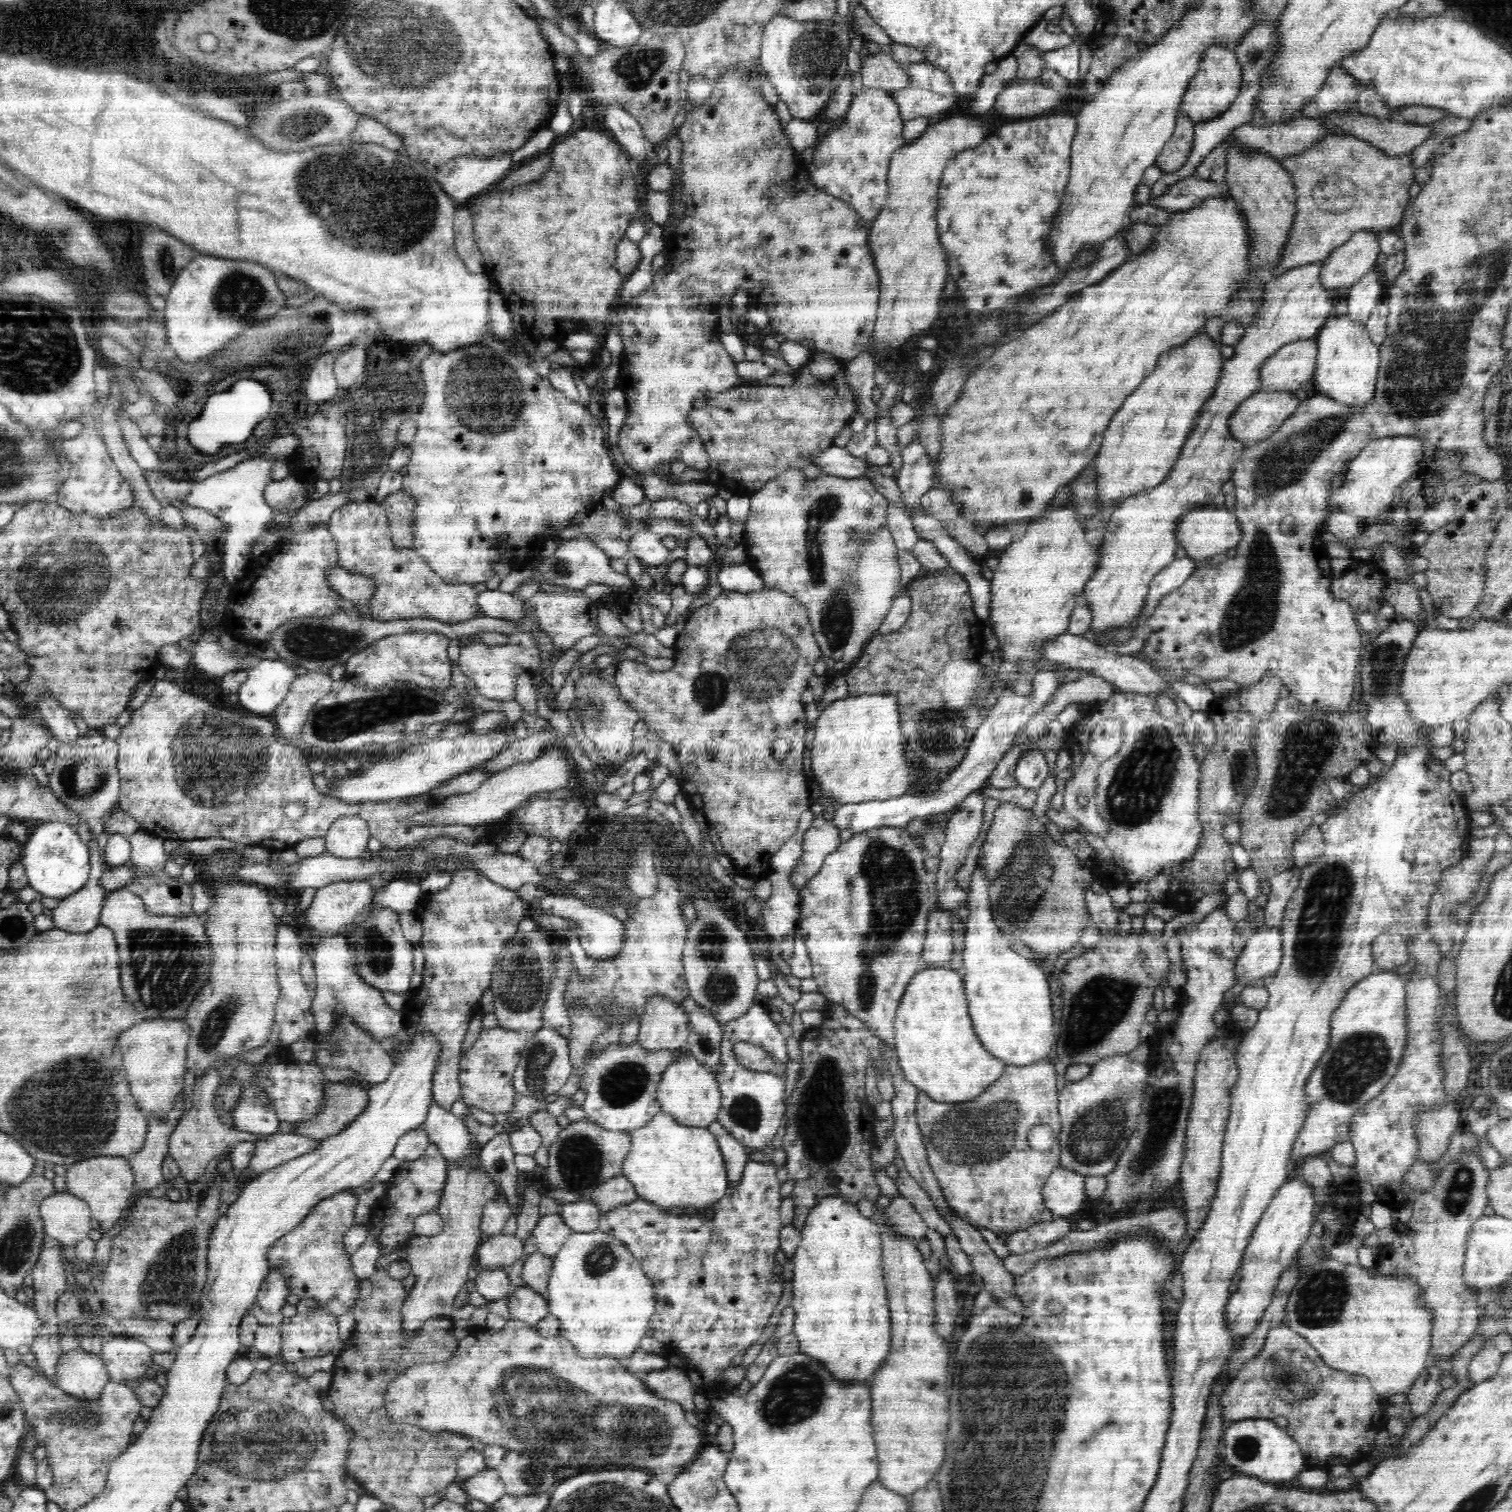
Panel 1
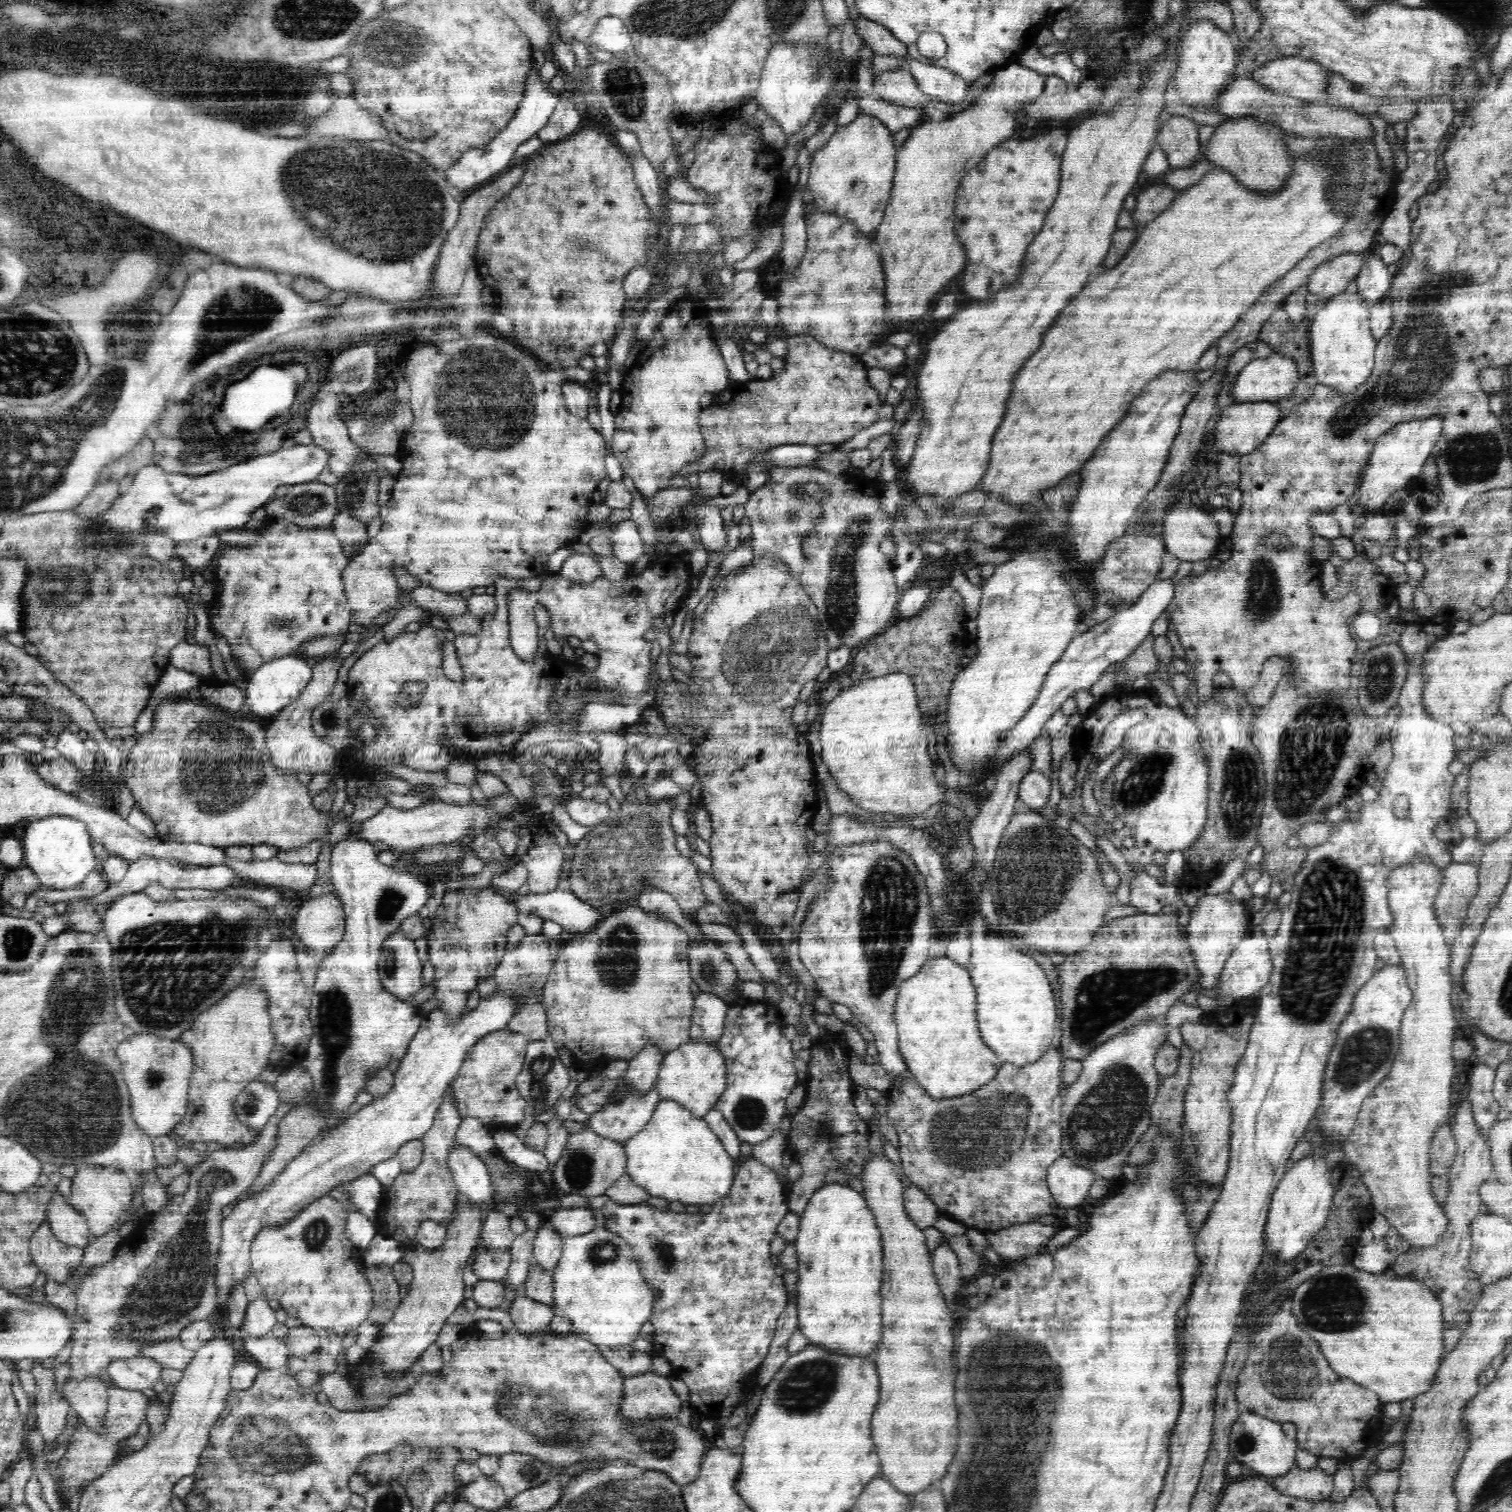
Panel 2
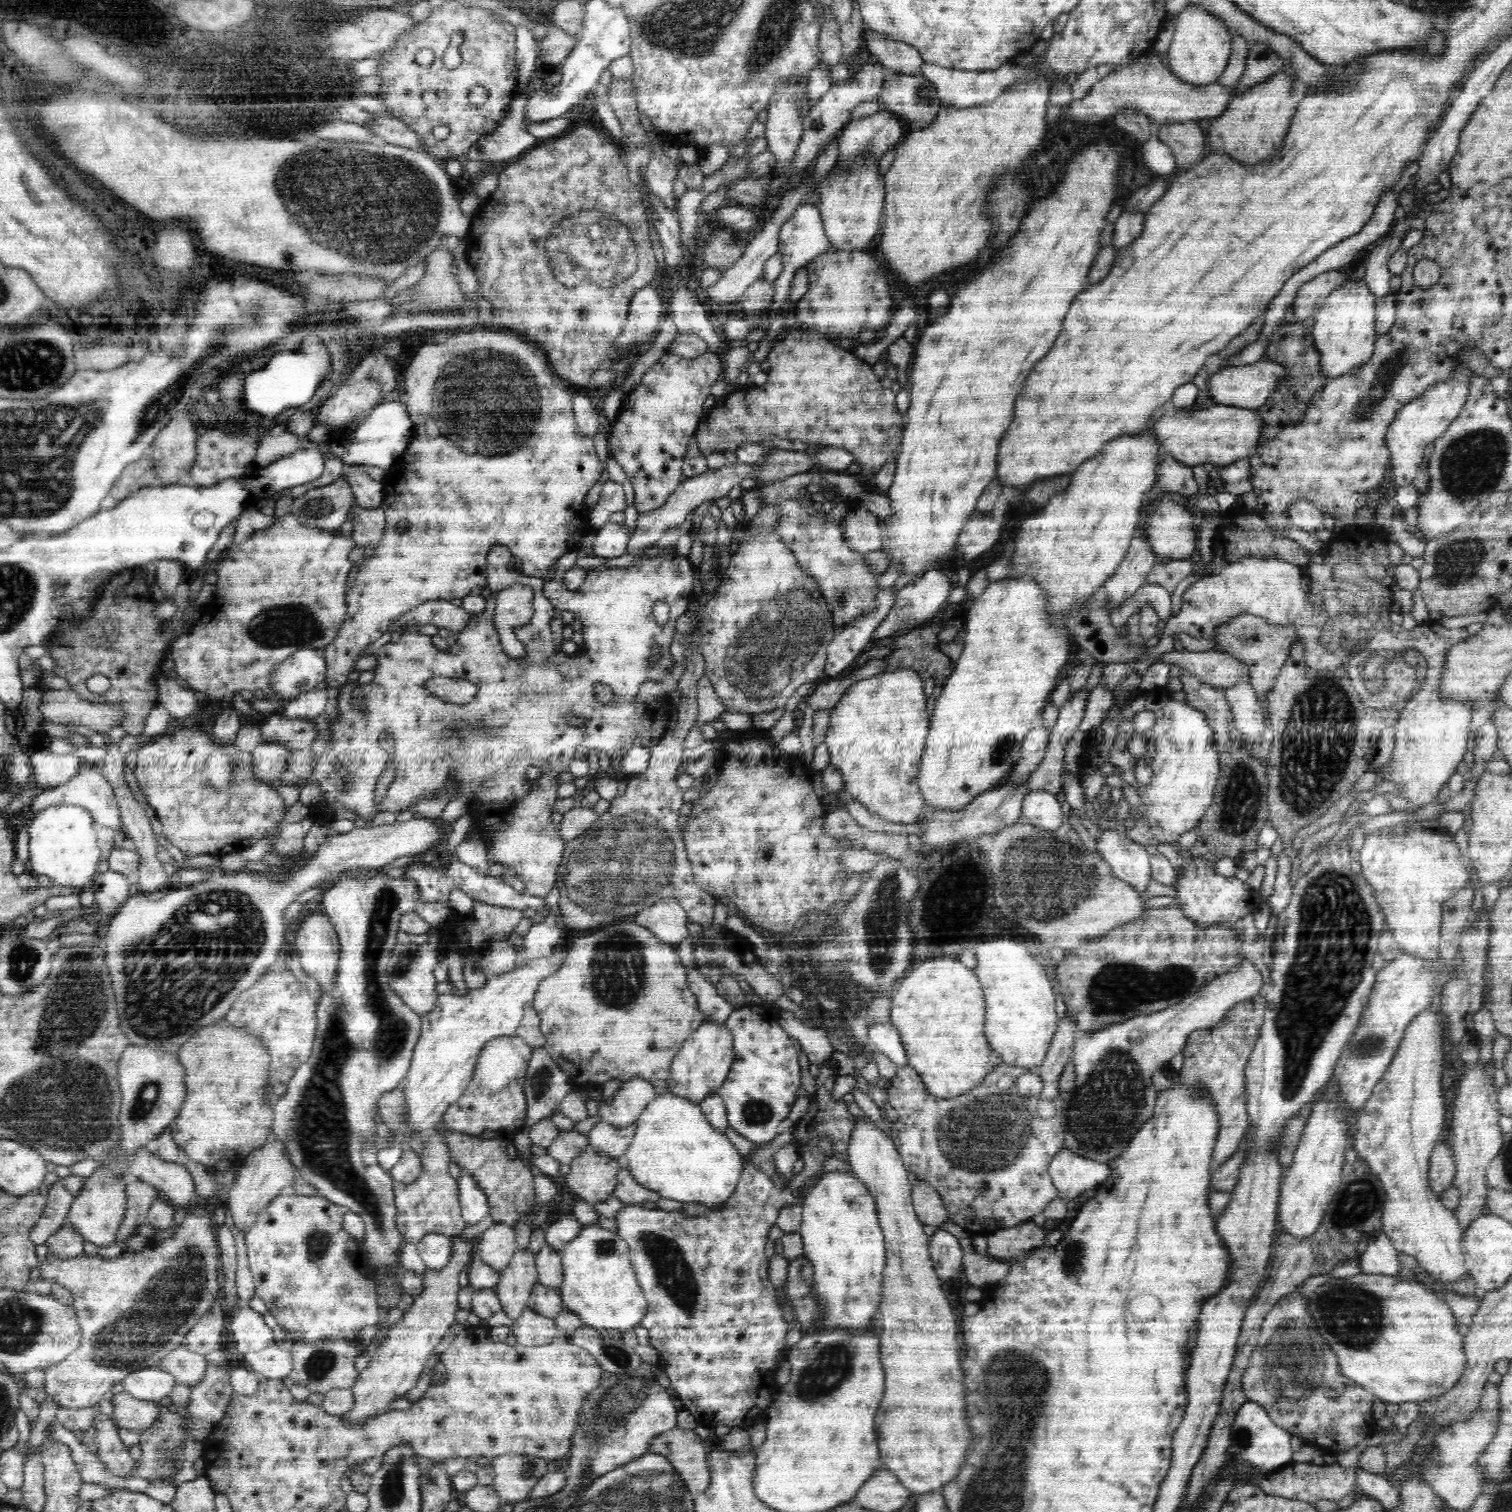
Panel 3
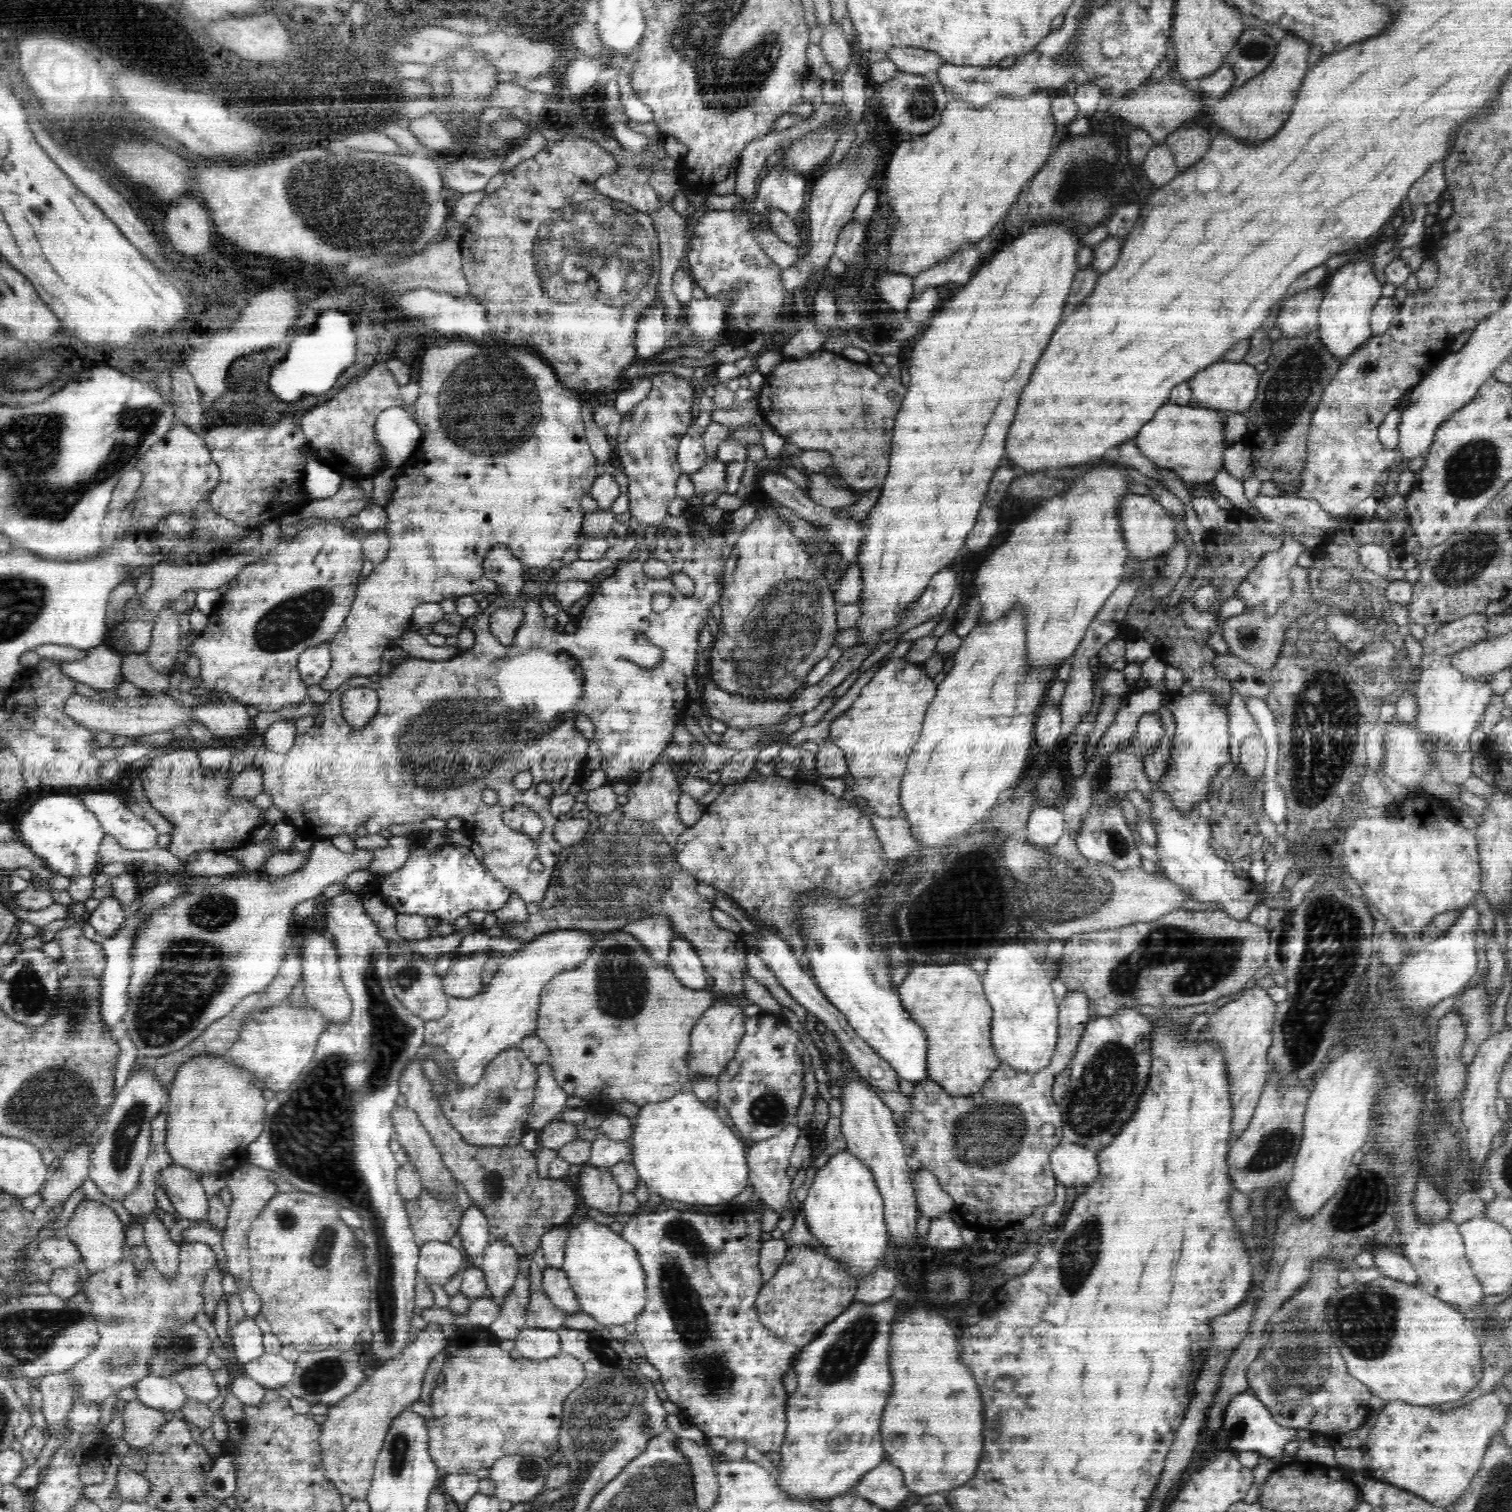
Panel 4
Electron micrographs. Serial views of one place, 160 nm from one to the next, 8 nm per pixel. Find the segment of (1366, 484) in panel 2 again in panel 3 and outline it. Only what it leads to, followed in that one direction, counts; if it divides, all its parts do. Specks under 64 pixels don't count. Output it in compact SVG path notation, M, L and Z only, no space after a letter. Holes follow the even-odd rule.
M1468 363L1457 364L1456 372L1450 380L1438 382L1430 386L1420 398L1414 398L1398 410L1394 420L1386 430L1386 445L1391 455L1391 470L1395 483L1399 486L1410 486L1418 476L1420 465L1424 460L1424 452L1429 444L1433 444L1442 436L1450 423L1458 416L1470 395L1471 379L1476 377Z

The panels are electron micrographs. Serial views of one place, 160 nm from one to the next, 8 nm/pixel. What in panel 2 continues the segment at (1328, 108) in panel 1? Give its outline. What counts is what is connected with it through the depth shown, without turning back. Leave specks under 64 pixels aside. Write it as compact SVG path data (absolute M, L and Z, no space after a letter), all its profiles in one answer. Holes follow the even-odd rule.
M1302 57L1273 58L1255 68L1249 77L1276 93L1294 97L1306 104L1324 103L1330 71Z

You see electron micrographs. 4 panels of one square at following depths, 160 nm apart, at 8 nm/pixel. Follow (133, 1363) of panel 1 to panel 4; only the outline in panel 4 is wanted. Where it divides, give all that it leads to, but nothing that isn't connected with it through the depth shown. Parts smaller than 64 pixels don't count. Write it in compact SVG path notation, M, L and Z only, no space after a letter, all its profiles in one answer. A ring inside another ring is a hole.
M148 1374L142 1380L138 1380L134 1387L137 1399L149 1408L179 1415L179 1411L186 1405L187 1396L183 1386L172 1378Z

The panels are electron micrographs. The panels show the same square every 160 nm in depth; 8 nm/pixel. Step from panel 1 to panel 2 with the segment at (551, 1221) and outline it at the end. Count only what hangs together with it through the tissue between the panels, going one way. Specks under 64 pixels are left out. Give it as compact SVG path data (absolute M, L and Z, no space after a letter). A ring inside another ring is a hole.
M549 1224L538 1230L534 1240L533 1262L540 1264L544 1271L553 1275L556 1264L560 1260L563 1236L558 1234Z

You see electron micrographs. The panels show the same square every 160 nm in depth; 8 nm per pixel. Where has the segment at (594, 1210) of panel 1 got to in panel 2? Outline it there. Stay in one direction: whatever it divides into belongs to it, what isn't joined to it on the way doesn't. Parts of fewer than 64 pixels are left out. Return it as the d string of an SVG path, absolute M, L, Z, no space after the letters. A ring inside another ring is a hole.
M560 1207L548 1224L563 1237L586 1234L596 1228L593 1210L589 1208Z

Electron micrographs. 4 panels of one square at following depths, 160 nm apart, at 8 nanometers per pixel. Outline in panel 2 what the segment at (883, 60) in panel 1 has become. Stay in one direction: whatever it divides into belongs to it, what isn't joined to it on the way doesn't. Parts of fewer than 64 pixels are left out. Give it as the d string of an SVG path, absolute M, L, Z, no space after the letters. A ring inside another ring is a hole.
M904 68L873 76L873 93L880 99L908 108L923 106L925 109L935 102L933 97L918 88L914 75Z

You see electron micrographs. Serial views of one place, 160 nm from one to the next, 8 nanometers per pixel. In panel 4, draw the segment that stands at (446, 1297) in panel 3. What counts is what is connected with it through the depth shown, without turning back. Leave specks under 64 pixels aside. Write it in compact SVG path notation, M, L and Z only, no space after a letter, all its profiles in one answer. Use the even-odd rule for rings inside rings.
M428 1322L402 1355L374 1368L374 1374L366 1376L354 1392L329 1407L328 1420L321 1425L319 1438L322 1468L324 1476L334 1483L341 1496L347 1495L353 1500L364 1500L368 1496L374 1480L375 1462L389 1426L406 1407L420 1399L424 1376L432 1358L445 1351L450 1342L444 1337L441 1326Z

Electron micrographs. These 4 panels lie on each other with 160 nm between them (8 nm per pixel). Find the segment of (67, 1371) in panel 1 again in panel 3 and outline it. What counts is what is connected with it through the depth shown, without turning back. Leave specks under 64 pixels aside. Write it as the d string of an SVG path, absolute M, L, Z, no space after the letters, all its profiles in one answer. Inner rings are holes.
M97 1408L94 1426L97 1430L94 1440L98 1458L112 1474L120 1478L130 1478L130 1472L137 1468L137 1461L130 1457L129 1448L122 1443L115 1422Z

